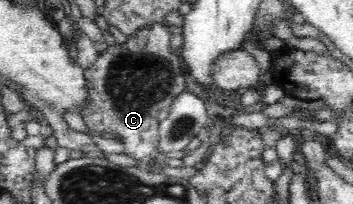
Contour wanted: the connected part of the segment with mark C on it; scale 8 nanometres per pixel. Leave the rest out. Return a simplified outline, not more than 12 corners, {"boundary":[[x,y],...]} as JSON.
{"boundary":[[153,21],[84,70],[81,117],[145,162],[159,112],[187,90],[170,25]]}

